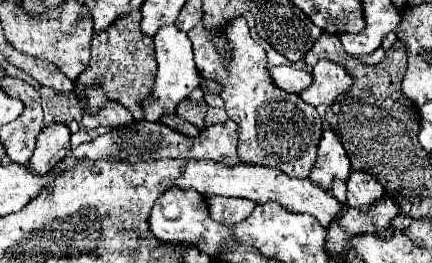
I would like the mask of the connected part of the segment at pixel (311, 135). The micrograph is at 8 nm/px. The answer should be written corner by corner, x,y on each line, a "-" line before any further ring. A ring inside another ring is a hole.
236,17
234,21
228,21
226,27
222,29
222,37
230,43
230,59
226,61
216,45
210,39
210,31
202,25
202,21
190,29
190,41
194,49
194,61
196,69
204,79
212,79
220,85
220,97
224,99
224,109
228,111
228,117
236,121
238,125
238,157
240,165
264,165
272,169
280,169
288,177
308,177
310,169
316,161
316,151
318,151
318,141
322,137
322,119
318,117
316,109
312,105
306,105
300,95
296,93
286,93
278,89
266,69
266,51
262,49
260,43
256,43
250,37
250,29
246,25
244,17

